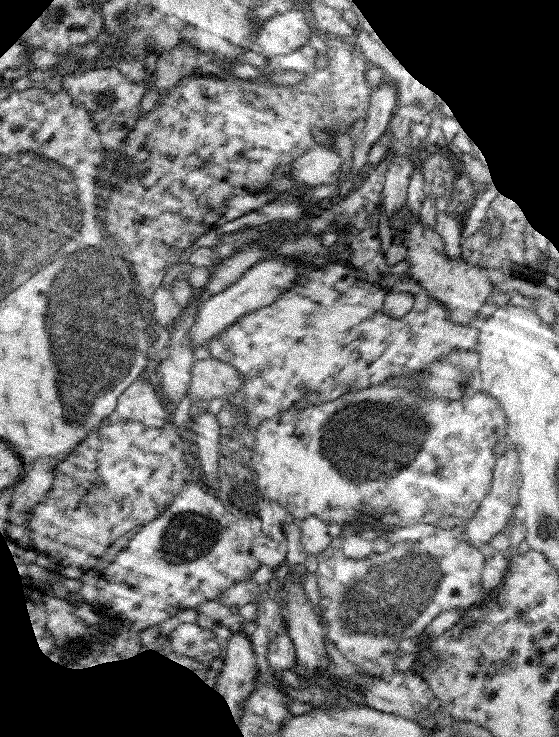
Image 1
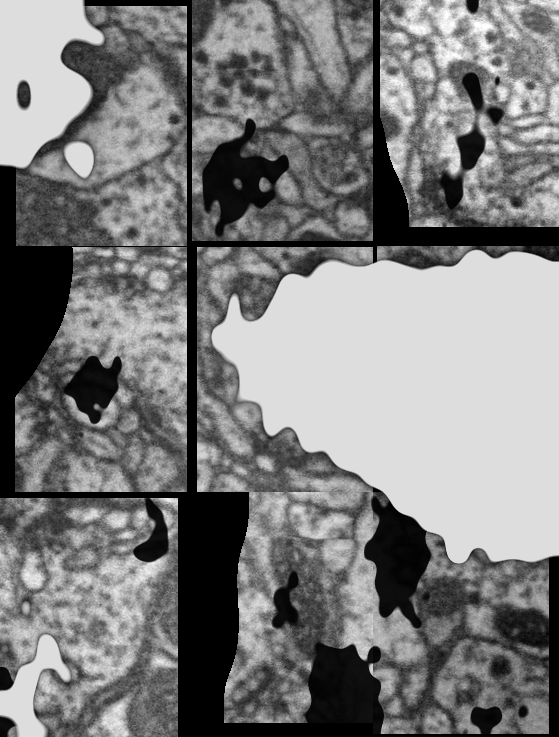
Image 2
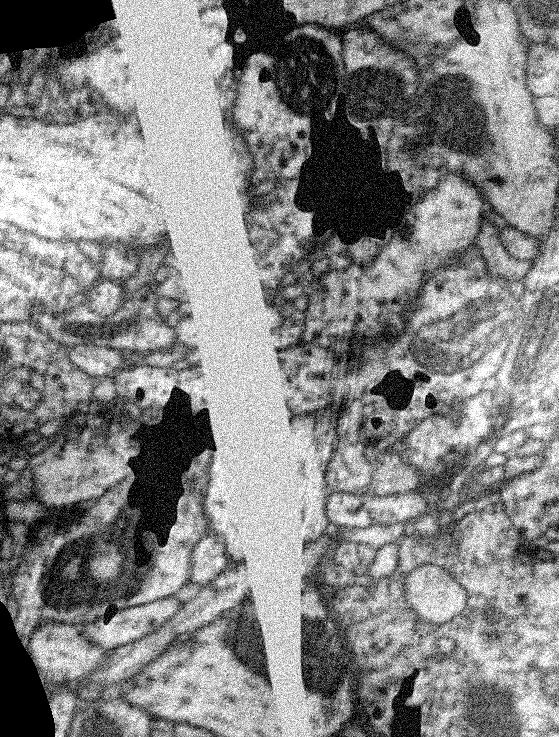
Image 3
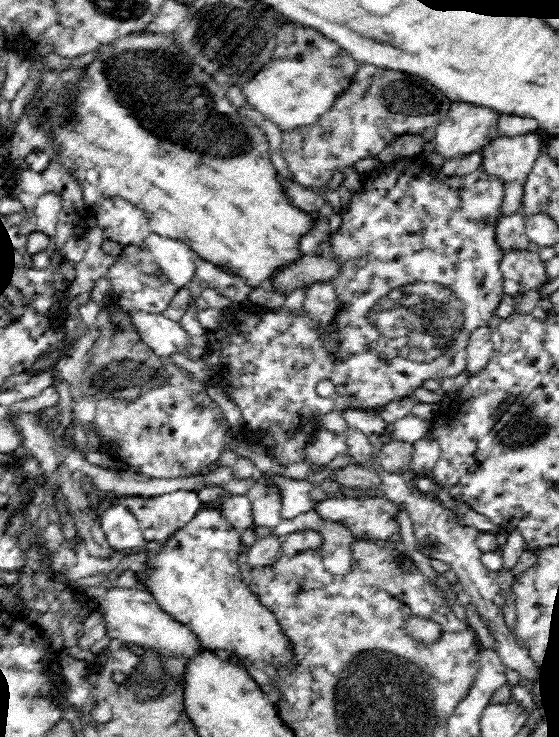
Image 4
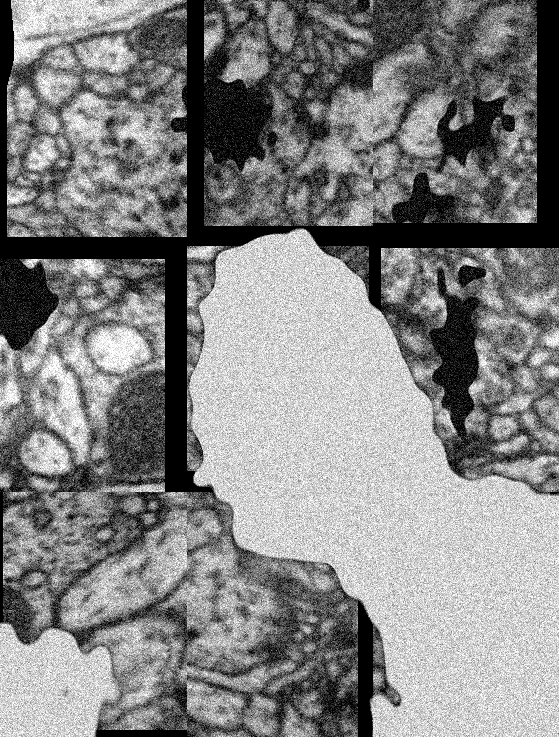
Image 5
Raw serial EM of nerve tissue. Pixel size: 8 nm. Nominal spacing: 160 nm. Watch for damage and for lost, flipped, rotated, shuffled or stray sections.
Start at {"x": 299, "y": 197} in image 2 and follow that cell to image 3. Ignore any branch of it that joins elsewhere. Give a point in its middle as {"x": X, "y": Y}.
{"x": 136, "y": 327}

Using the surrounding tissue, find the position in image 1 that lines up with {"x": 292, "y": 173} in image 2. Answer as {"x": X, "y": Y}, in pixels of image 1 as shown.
{"x": 370, "y": 646}

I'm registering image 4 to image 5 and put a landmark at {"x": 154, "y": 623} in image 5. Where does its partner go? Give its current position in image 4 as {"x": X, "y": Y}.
{"x": 228, "y": 687}

